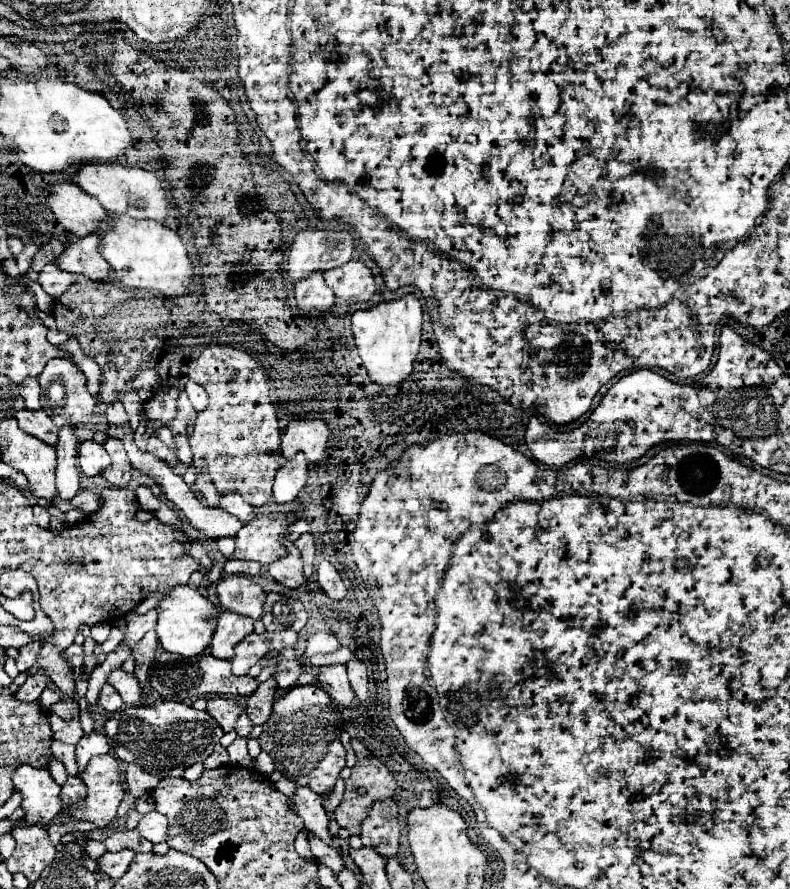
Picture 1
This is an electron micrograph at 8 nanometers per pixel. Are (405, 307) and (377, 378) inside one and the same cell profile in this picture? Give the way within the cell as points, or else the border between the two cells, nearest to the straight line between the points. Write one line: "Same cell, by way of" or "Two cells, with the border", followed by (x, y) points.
Same cell, by way of (391, 341)

